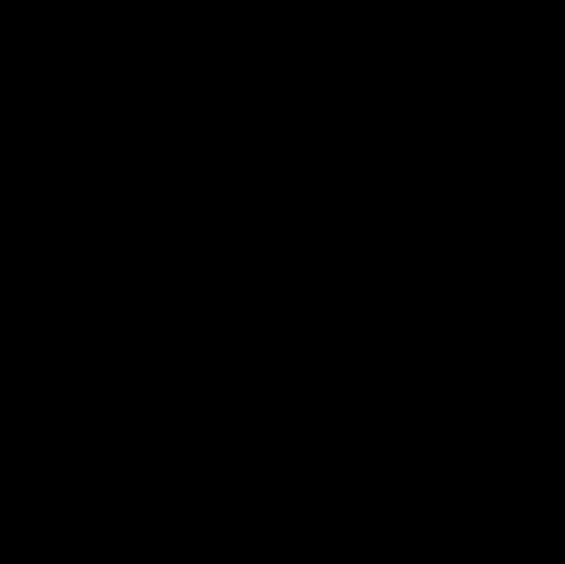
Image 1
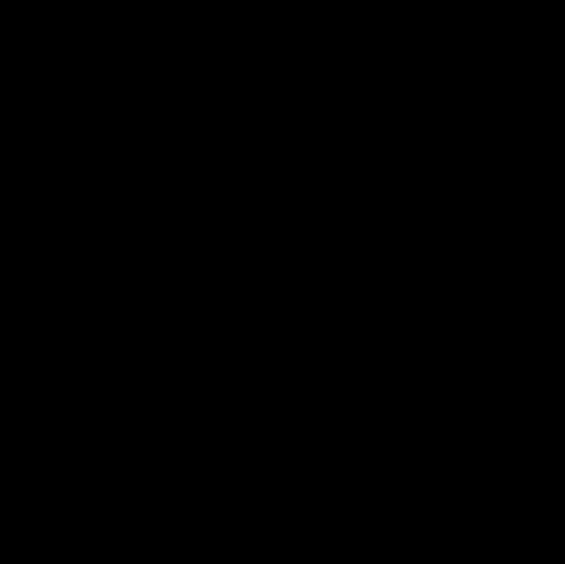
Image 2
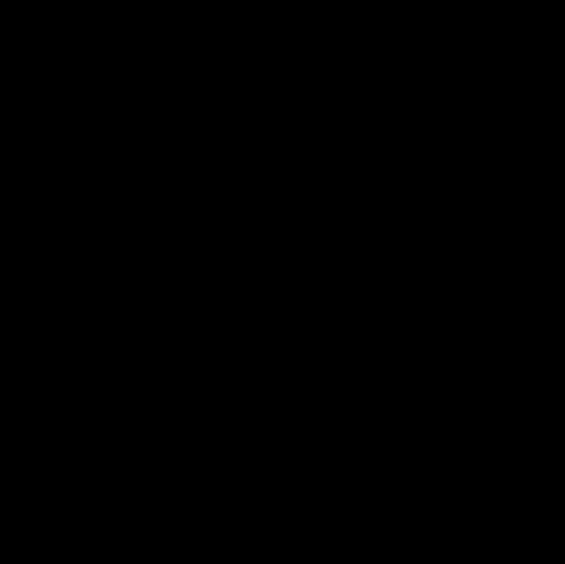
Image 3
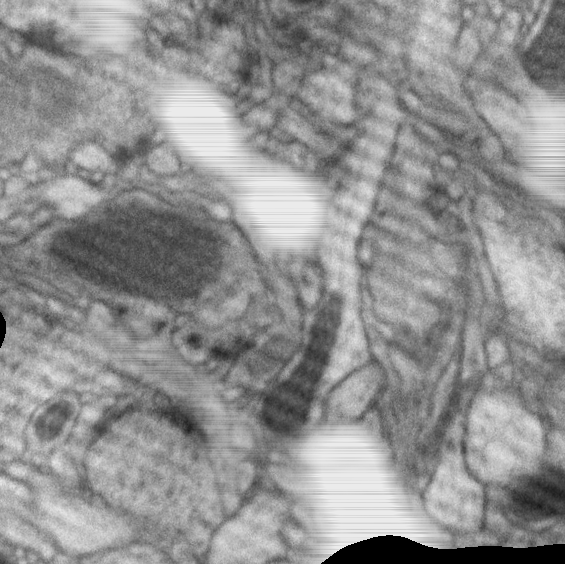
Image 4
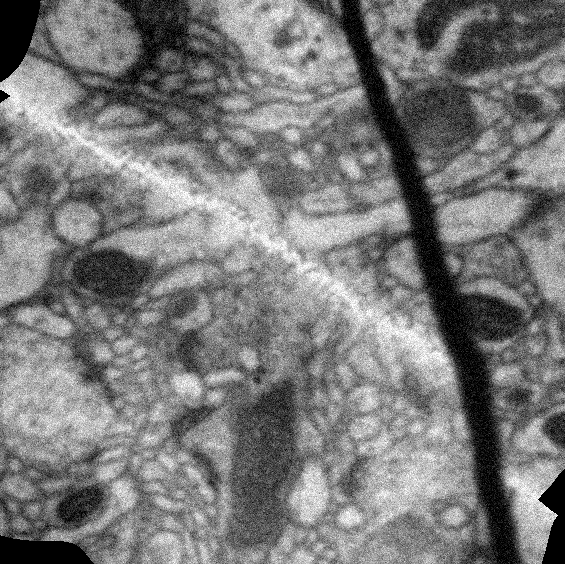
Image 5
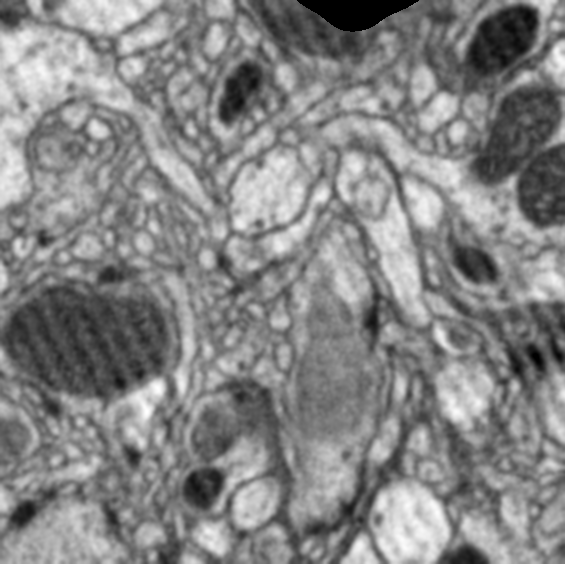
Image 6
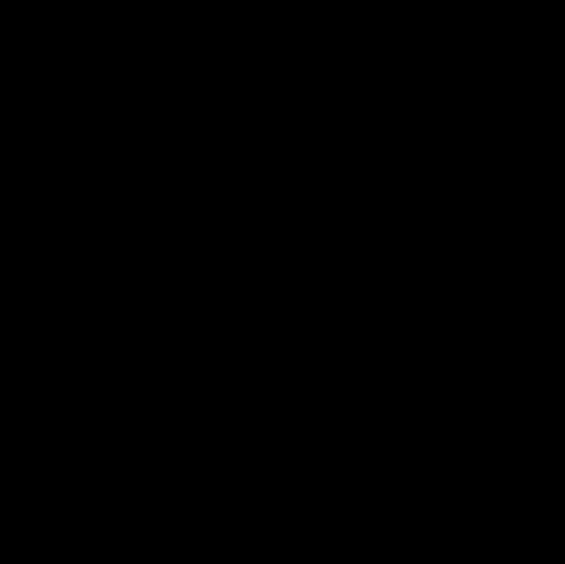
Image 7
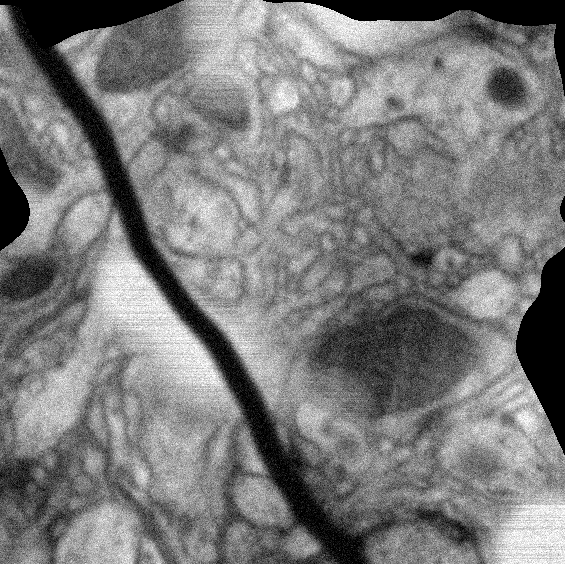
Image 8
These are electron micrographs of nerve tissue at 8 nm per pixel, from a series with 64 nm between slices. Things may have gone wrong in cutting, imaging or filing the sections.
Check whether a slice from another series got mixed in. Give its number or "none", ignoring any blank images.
none

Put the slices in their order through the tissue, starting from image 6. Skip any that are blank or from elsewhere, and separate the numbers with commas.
6, 8, 4, 5

